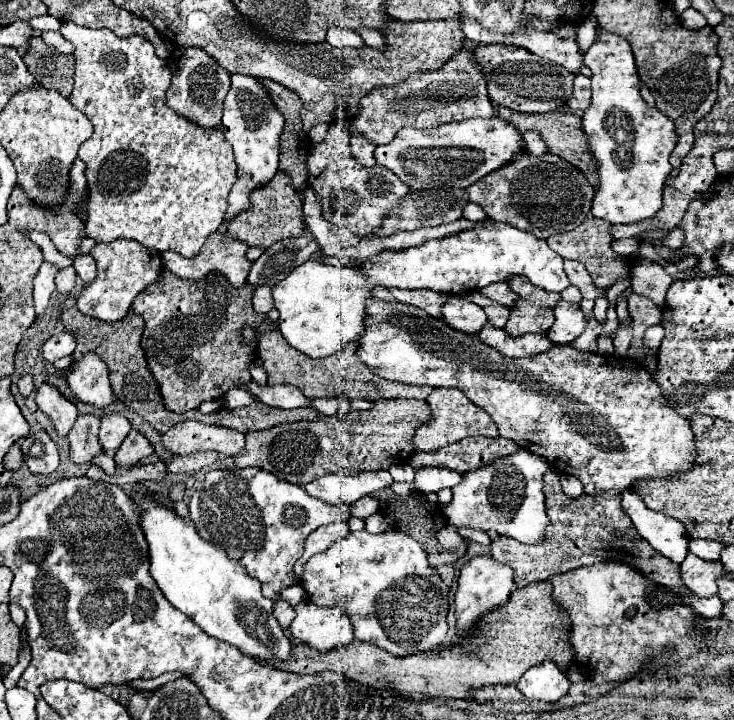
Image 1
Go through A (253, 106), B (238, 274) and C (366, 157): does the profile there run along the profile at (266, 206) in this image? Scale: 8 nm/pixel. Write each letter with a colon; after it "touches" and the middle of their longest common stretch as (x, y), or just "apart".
A: touches (248, 196)
B: touches (243, 242)
C: apart

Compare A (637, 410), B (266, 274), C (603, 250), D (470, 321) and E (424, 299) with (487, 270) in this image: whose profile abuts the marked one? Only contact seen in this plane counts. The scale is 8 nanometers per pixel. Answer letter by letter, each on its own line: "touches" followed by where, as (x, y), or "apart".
A: touches (364, 316)
B: touches (290, 272)
C: touches (552, 250)
D: touches (456, 295)
E: touches (419, 288)

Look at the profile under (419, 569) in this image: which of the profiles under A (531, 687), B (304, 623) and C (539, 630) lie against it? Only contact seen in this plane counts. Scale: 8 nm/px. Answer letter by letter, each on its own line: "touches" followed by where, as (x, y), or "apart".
A: apart
B: touches (338, 607)
C: touches (391, 653)

